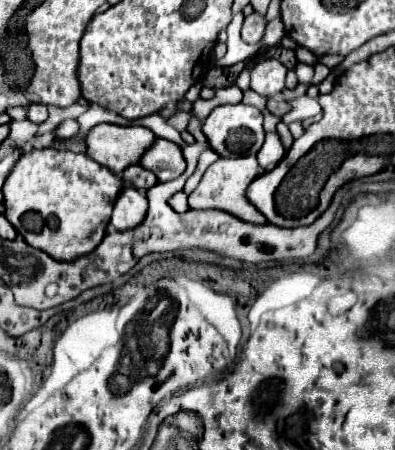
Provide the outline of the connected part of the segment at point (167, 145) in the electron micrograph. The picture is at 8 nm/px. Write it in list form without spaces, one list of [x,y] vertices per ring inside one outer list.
[[[157,139],[149,153],[143,155],[141,165],[153,171],[159,181],[171,181],[185,171],[185,157],[179,145],[167,139]]]

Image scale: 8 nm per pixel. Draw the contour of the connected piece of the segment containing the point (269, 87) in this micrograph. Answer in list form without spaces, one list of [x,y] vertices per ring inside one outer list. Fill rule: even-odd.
[[[263,59],[251,69],[251,89],[263,97],[273,97],[285,89],[287,69],[277,59]]]

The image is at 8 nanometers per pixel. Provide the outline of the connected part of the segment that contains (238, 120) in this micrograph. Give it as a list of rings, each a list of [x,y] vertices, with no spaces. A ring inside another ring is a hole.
[[[237,103],[237,105],[219,105],[211,111],[211,115],[203,121],[203,133],[207,135],[211,149],[217,151],[221,157],[245,157],[245,155],[257,155],[263,141],[265,141],[265,129],[263,129],[263,113],[251,105]]]

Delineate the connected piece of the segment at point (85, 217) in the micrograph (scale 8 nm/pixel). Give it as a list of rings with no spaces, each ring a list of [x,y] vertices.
[[[49,147],[33,149],[15,163],[5,181],[5,217],[35,249],[49,253],[57,261],[75,261],[91,253],[105,237],[113,201],[123,187],[119,175],[87,155]]]

